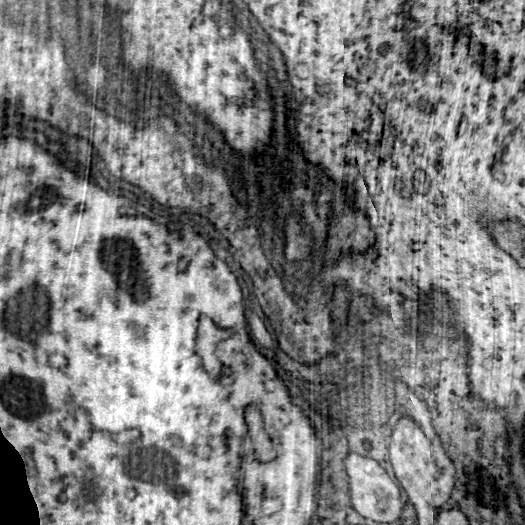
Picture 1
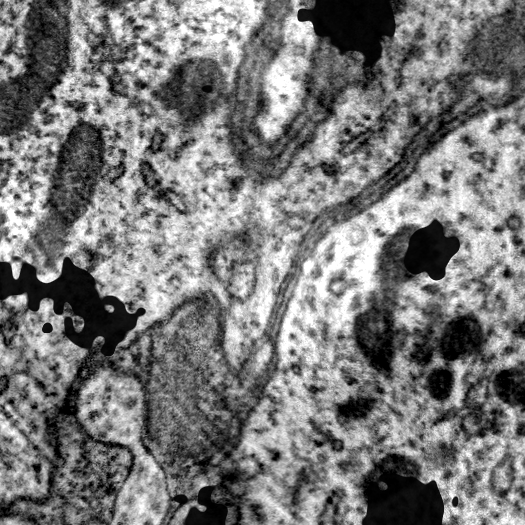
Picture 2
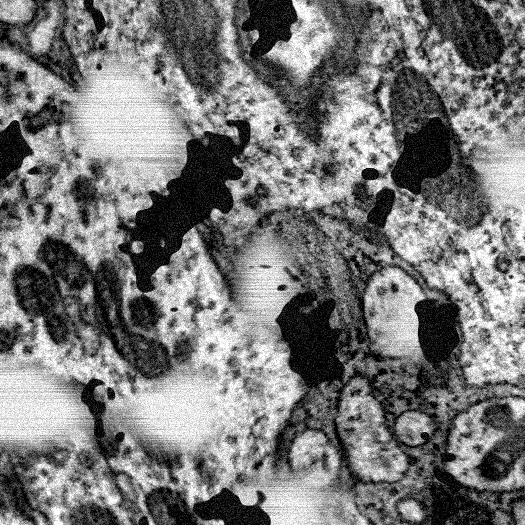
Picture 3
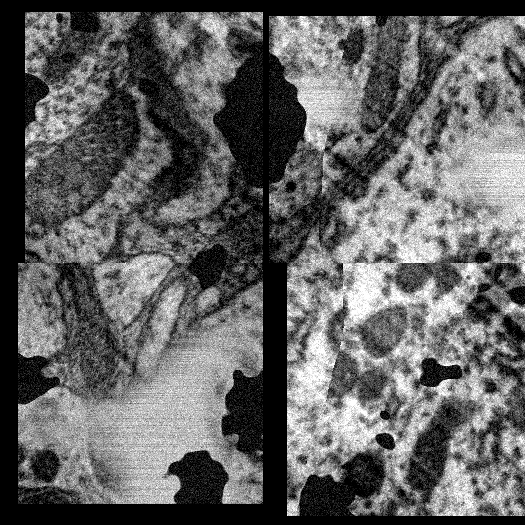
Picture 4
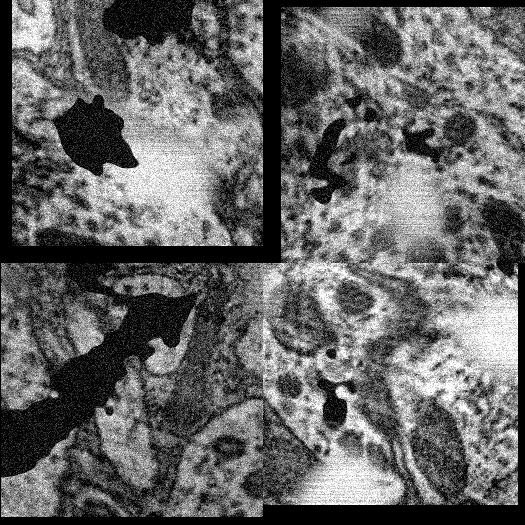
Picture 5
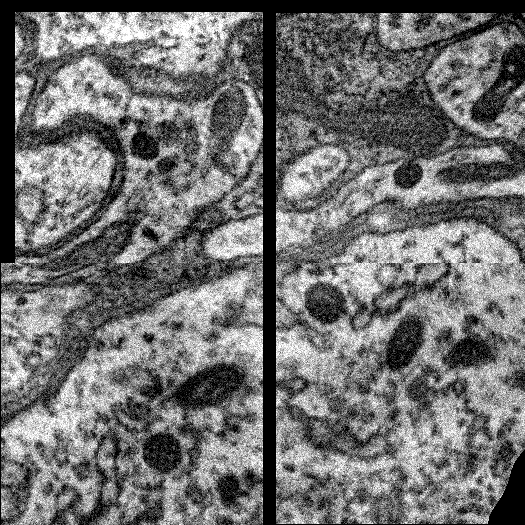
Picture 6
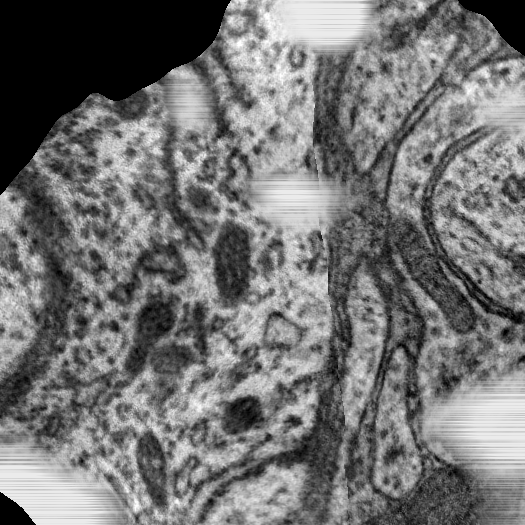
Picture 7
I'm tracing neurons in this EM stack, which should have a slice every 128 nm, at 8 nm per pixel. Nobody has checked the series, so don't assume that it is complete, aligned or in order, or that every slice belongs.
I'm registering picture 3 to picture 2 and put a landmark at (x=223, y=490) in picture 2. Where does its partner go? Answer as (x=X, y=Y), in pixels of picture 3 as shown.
(x=276, y=417)

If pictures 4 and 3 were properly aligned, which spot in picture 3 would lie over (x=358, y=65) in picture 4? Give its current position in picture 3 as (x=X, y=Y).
(x=137, y=22)

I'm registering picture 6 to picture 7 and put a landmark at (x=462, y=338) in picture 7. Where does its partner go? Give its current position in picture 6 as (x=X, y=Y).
(x=177, y=157)

